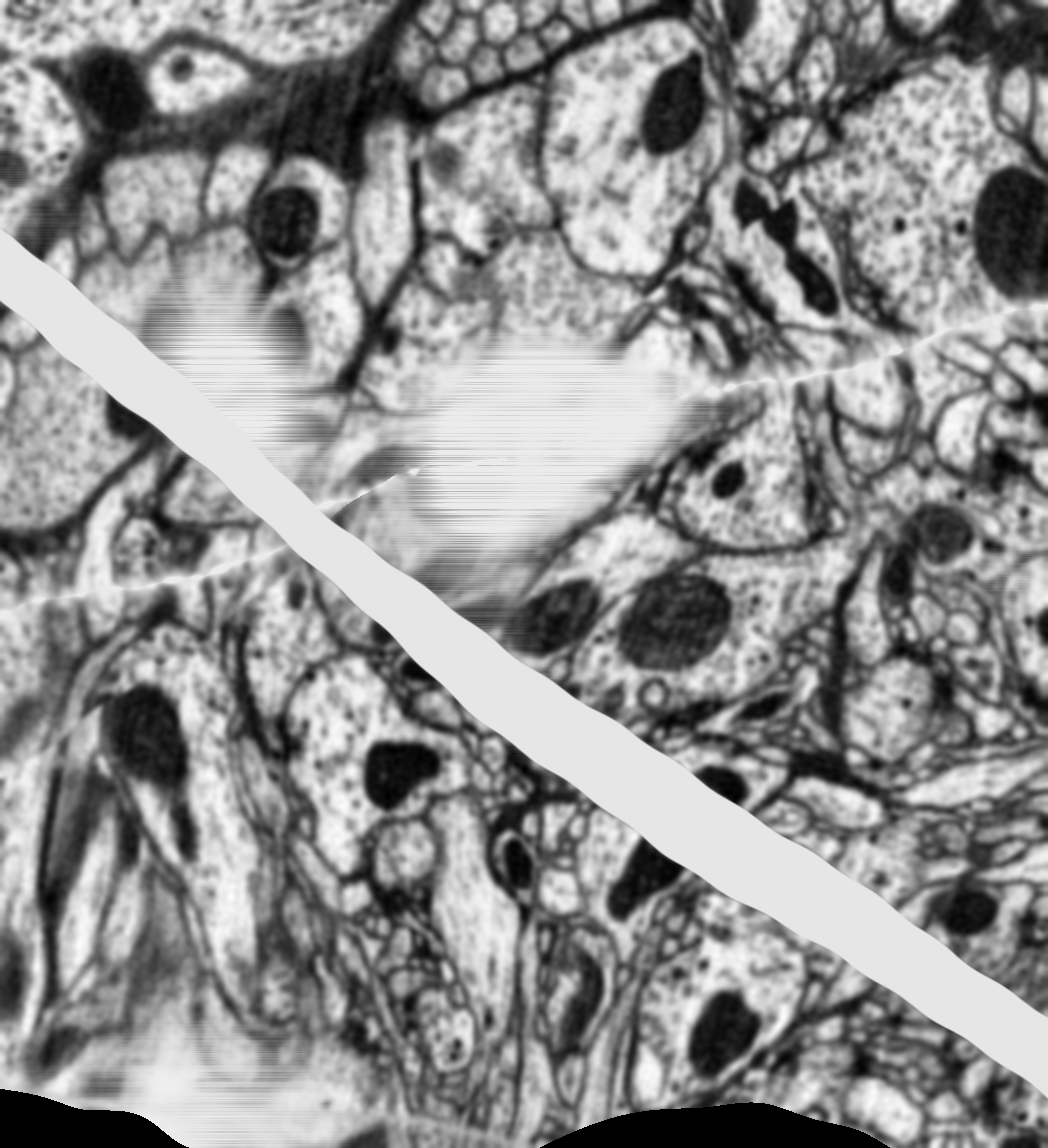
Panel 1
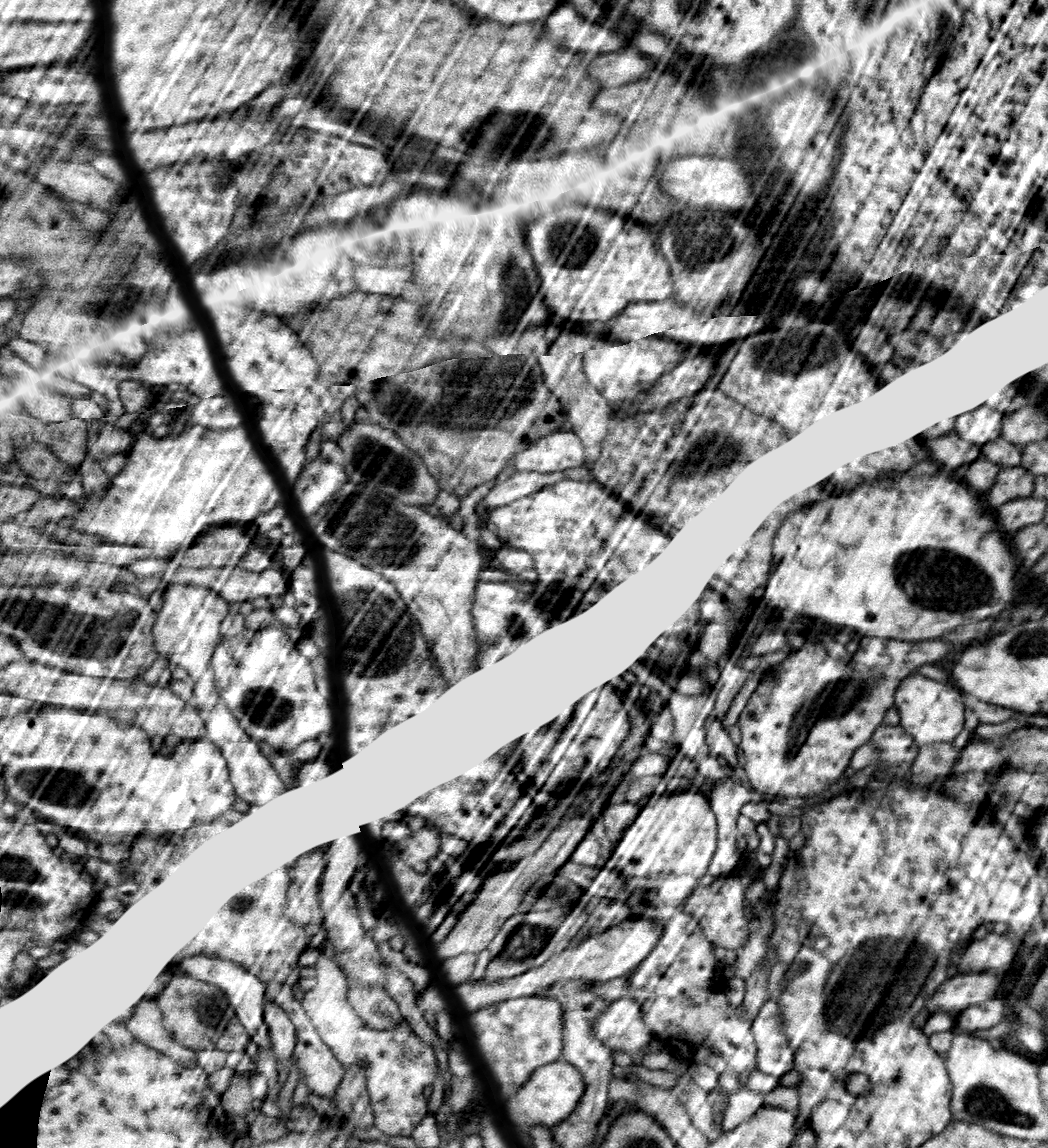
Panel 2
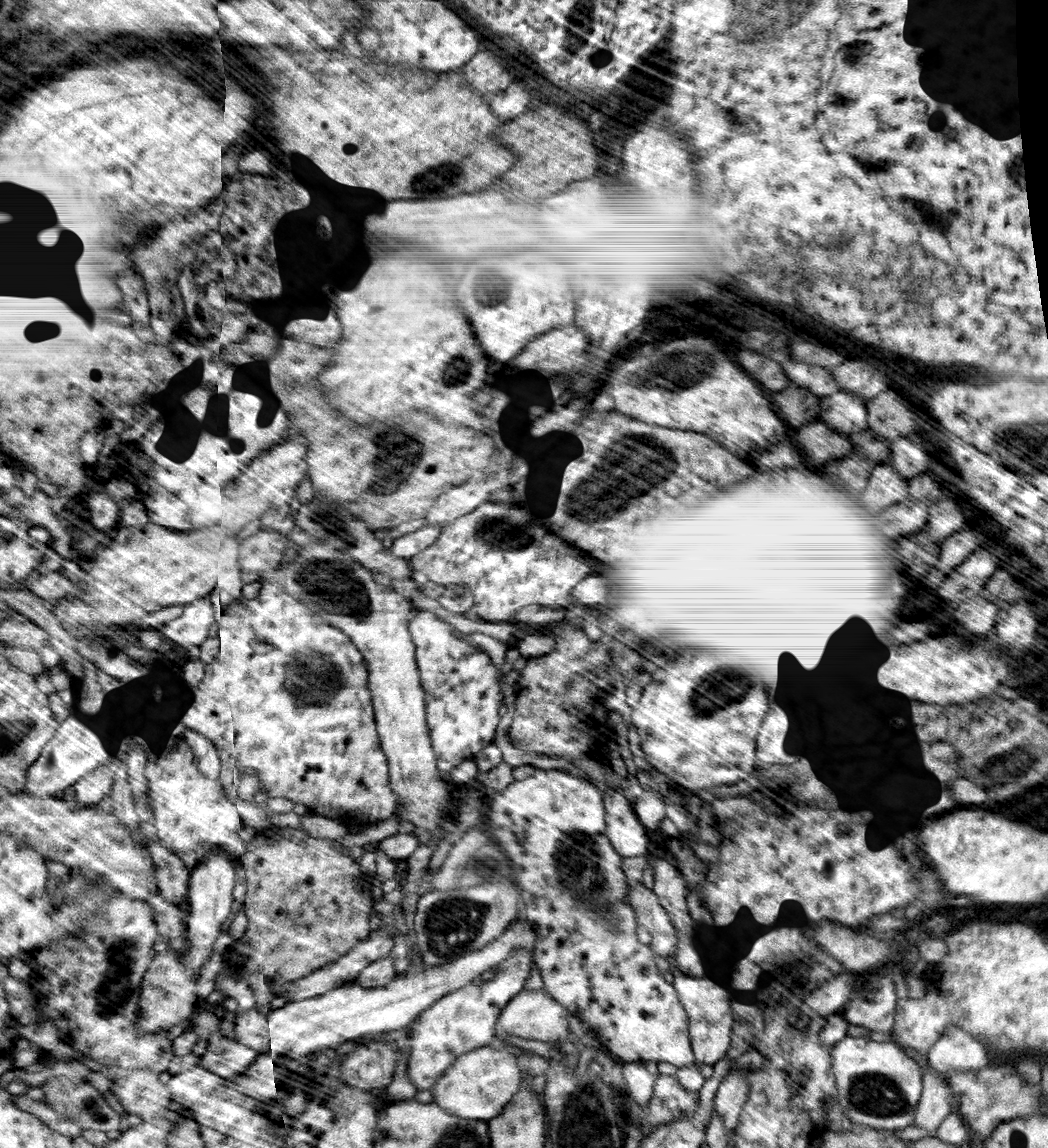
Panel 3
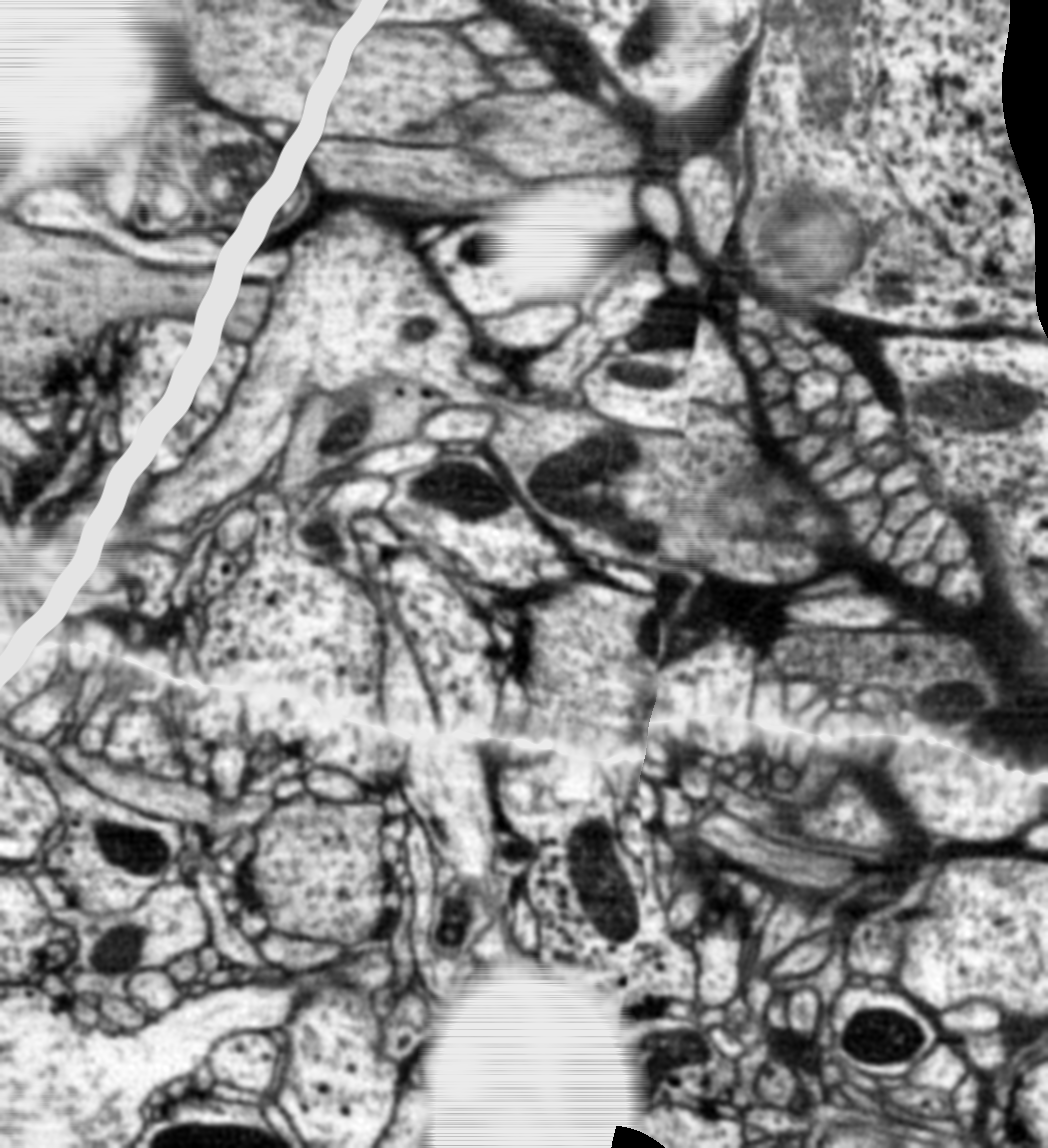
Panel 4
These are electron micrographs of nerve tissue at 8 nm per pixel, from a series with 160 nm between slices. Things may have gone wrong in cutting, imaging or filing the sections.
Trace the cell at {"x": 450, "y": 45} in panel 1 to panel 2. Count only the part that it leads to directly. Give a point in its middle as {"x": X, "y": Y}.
{"x": 928, "y": 351}

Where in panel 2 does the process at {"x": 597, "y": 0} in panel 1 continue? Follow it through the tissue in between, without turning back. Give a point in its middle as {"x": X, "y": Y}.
{"x": 1015, "y": 514}

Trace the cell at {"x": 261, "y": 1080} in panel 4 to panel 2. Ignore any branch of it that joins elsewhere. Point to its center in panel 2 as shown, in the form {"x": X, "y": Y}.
{"x": 400, "y": 1067}

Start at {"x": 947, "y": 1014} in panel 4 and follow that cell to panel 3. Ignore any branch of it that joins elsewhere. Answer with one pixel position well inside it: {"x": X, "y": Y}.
{"x": 954, "y": 1051}

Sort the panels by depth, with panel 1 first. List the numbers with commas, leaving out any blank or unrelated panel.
1, 2, 3, 4

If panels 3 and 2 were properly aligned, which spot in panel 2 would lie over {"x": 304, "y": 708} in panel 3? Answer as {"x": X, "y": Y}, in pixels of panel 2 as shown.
{"x": 356, "y": 665}

